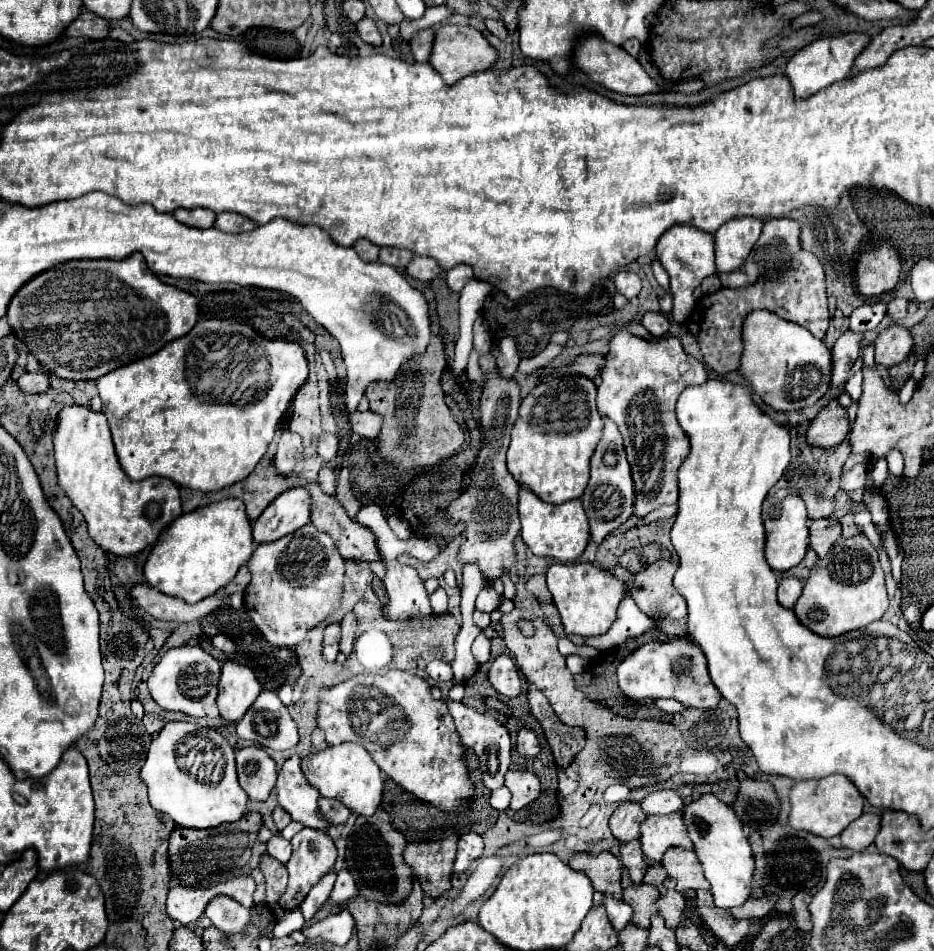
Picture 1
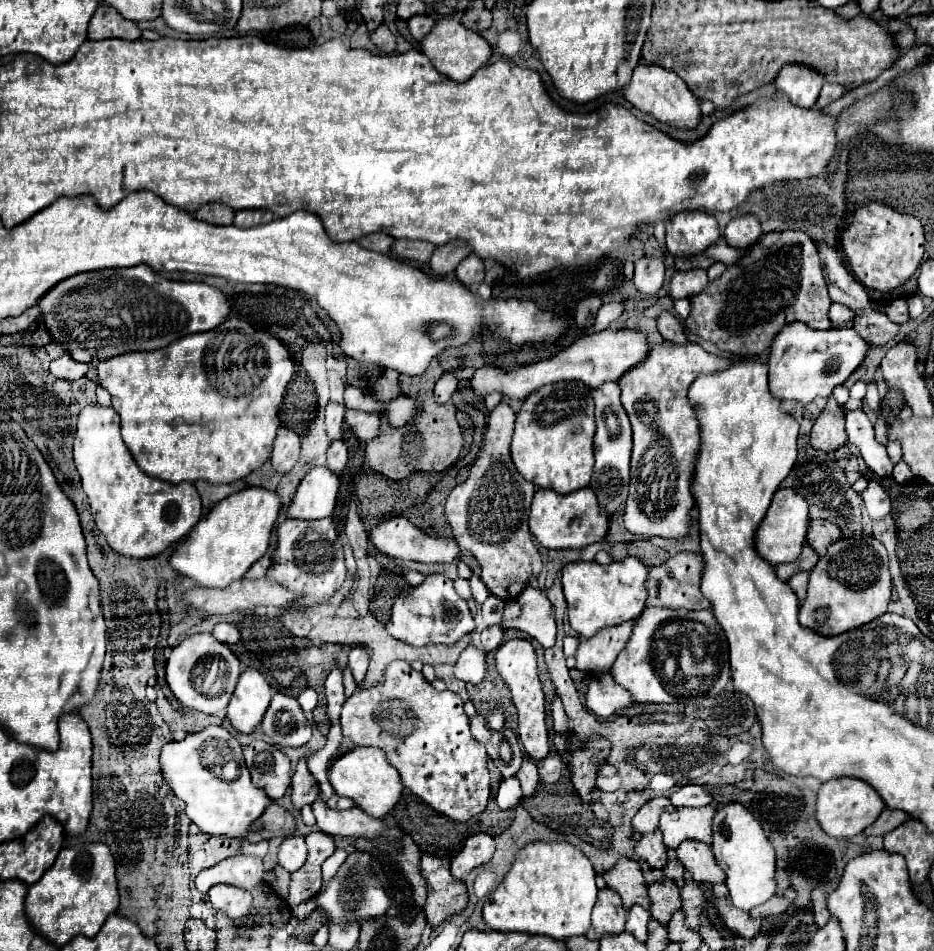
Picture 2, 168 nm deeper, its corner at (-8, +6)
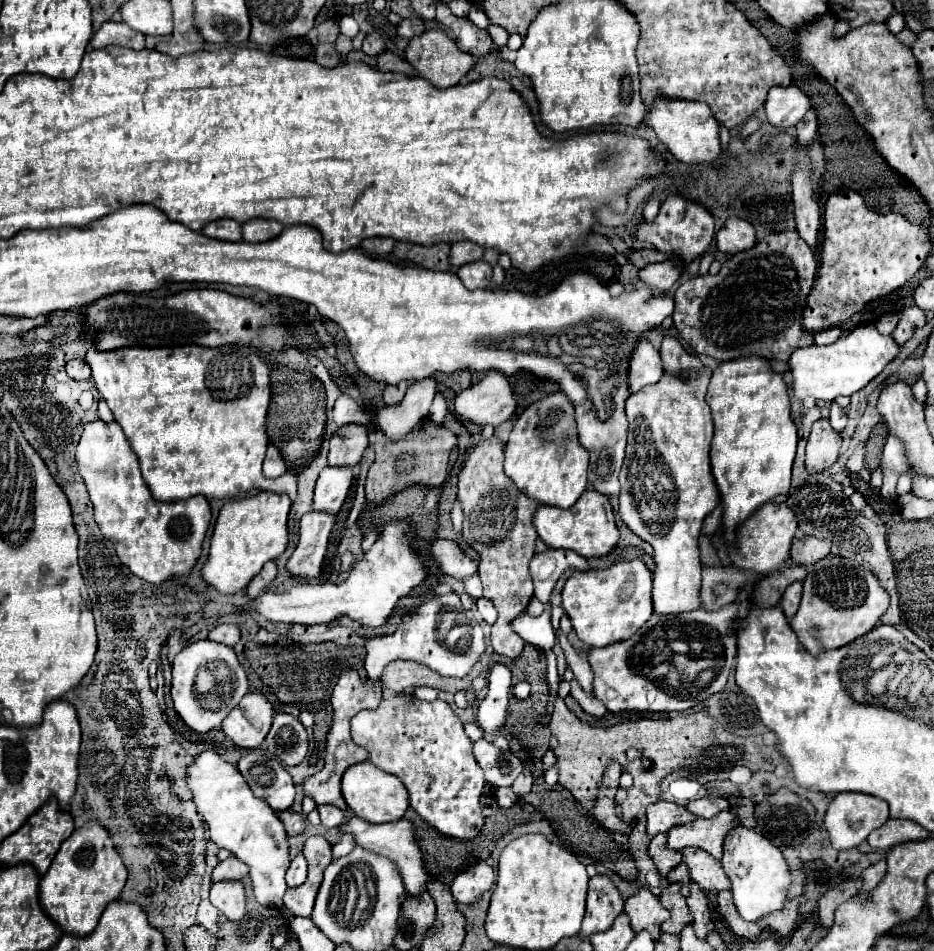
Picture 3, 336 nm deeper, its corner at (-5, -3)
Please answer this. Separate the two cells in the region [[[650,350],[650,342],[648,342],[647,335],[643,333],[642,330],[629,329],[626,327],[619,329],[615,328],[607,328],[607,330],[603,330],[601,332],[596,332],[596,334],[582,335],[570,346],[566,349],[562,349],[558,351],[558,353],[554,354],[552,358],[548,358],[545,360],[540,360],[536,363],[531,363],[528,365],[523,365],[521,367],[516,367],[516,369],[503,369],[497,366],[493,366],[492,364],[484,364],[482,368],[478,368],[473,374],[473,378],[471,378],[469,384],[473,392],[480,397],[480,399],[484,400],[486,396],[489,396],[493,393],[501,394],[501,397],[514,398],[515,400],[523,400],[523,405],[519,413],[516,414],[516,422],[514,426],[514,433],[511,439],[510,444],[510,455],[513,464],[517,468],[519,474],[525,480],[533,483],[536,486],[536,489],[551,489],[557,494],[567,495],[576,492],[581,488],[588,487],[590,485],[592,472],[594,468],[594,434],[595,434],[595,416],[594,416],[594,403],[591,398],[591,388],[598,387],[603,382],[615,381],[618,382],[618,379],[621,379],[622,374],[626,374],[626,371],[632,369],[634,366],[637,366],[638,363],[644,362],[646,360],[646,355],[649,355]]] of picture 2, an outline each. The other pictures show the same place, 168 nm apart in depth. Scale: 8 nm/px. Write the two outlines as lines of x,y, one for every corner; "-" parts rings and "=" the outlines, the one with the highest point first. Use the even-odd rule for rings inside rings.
626,327
619,329
607,328
596,334
582,335
566,349
558,351
552,358
540,360
536,363
523,365
516,367
516,369
503,369
492,364
484,364
482,368
478,368
473,374
469,384
473,392
484,400
486,396
493,393
501,394
501,397
514,398
515,400
523,400
529,396
532,392
535,392
538,388
548,384
555,384
559,381
579,381
586,384
590,388
598,387
603,382
615,381
621,379
622,374
626,374
626,371
637,366
638,363
646,360
646,355
649,355
650,342
648,342
647,335
642,330
629,329
=
559,381
538,388
527,396
516,414
510,455
519,474
533,483
536,489
551,489
567,495
590,485
594,468
595,416
591,388
579,381

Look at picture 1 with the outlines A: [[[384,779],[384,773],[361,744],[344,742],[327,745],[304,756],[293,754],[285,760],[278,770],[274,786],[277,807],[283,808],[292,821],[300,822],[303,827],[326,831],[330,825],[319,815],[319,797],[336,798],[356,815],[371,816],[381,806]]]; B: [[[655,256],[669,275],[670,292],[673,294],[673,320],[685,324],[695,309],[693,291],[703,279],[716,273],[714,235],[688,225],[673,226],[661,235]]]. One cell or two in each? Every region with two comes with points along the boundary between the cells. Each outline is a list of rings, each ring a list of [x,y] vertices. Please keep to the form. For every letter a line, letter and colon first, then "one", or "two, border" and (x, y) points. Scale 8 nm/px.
A: two, border (302, 756), (300, 759), (300, 769), (307, 782), (320, 796)
B: one

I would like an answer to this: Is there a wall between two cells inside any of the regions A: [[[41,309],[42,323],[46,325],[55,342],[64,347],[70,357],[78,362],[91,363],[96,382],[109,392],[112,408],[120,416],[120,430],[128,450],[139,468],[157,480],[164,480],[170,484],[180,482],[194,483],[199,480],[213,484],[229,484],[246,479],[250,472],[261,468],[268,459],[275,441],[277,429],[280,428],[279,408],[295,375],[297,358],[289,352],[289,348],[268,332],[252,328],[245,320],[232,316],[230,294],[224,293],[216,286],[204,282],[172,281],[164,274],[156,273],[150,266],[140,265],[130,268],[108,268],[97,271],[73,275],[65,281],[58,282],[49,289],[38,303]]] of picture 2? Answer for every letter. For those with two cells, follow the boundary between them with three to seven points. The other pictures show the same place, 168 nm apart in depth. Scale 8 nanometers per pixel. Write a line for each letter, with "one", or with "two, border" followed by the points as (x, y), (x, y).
A: two, border (231, 316), (216, 327), (189, 333), (163, 348), (119, 353), (97, 361), (93, 366)

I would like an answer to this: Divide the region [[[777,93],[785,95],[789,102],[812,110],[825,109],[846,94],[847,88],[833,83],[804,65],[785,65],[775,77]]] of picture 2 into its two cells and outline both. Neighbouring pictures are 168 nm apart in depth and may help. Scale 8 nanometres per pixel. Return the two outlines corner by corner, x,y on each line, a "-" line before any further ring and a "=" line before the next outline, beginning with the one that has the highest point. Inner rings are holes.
785,65
777,77
775,86
777,93
785,95
789,102
799,107
813,107
819,97
826,79
804,65
=
825,81
821,88
819,97
815,104
813,104
812,110
825,109
829,104
835,102
835,100
843,97
846,94
847,88
841,86
841,83
833,83

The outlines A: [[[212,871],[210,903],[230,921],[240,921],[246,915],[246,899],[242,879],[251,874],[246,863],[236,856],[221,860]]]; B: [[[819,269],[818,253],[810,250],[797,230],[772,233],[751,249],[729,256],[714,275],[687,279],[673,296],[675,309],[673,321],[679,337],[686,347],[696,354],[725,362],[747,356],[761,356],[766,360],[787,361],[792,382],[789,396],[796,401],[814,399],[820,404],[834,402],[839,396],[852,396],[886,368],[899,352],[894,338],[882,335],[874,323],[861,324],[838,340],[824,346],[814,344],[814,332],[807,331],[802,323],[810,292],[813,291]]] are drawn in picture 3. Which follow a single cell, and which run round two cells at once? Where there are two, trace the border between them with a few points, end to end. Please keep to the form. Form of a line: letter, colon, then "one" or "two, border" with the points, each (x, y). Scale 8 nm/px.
A: two, border (240, 882), (220, 881), (213, 884)
B: two, border (813, 344), (796, 347), (789, 355), (787, 361)

